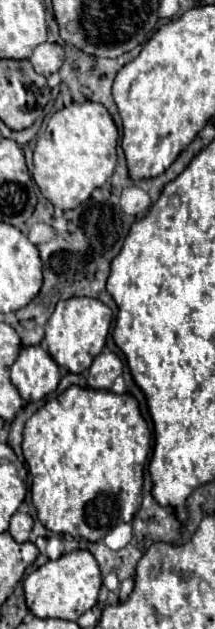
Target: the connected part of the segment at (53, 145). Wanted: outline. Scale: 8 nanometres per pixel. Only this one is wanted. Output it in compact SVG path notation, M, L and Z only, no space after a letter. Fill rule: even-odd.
M83 101L59 109L47 123L45 133L37 139L33 155L33 179L41 193L57 209L75 209L87 201L97 187L113 175L117 163L119 131L113 117L101 103Z

